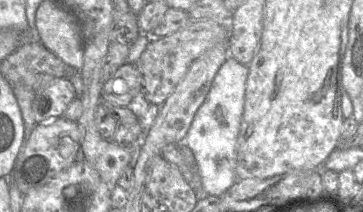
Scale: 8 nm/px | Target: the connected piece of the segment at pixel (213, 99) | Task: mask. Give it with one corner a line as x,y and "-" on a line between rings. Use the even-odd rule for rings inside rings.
229,56
216,73
209,93
186,134
184,143
196,158
203,195
222,196
237,181
237,144
248,73
247,65

